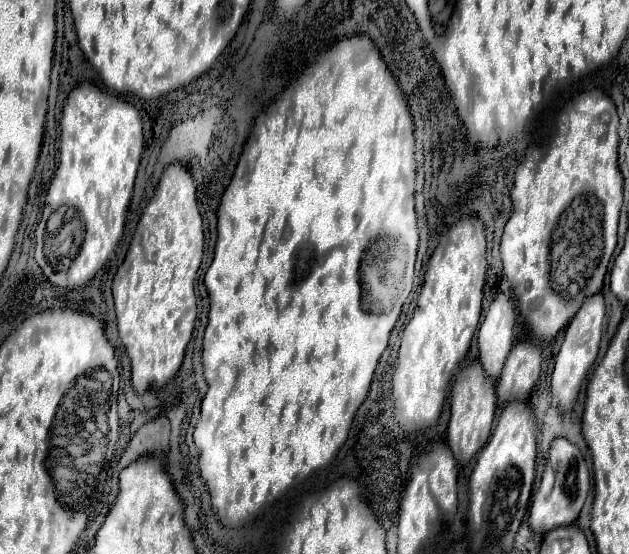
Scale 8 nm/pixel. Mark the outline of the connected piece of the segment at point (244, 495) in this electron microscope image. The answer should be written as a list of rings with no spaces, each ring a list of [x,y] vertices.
[[[344,38],[324,52],[316,64],[310,64],[298,78],[294,78],[282,96],[264,110],[254,124],[252,136],[244,144],[238,168],[230,186],[226,188],[220,208],[218,208],[218,242],[216,256],[210,264],[204,284],[210,292],[210,316],[204,334],[202,364],[204,378],[208,382],[208,392],[202,400],[200,422],[194,430],[194,442],[200,450],[198,468],[202,482],[206,484],[212,506],[224,526],[236,528],[244,518],[258,512],[268,498],[276,498],[292,484],[298,468],[310,458],[310,472],[314,468],[326,466],[338,454],[348,438],[350,424],[356,410],[368,396],[372,376],[378,358],[388,346],[390,332],[400,316],[402,304],[394,306],[392,316],[376,316],[362,310],[360,304],[360,280],[358,268],[364,250],[376,242],[380,236],[390,236],[406,244],[412,254],[418,240],[416,214],[414,214],[414,184],[416,184],[416,160],[414,160],[414,124],[406,100],[394,80],[394,76],[384,66],[378,50],[364,38]]]

